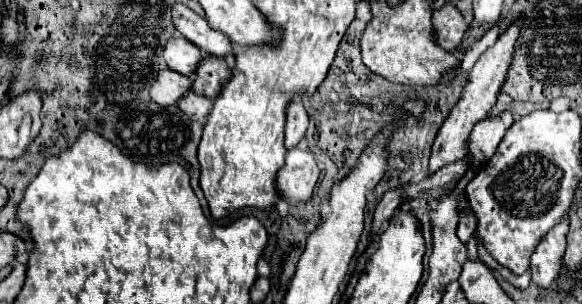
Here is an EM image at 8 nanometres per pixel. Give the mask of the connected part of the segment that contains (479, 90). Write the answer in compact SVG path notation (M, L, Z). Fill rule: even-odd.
M513 23L503 35L499 35L497 43L491 49L487 49L477 59L477 63L473 65L473 69L469 73L469 83L465 85L461 101L449 113L449 117L445 119L445 123L441 125L441 129L439 129L437 137L435 137L431 159L429 159L429 173L435 173L437 169L441 169L441 167L465 157L467 141L469 141L469 135L471 135L475 123L487 119L491 115L491 109L493 109L495 101L497 101L497 91L501 89L503 79L507 75L507 67L511 63L511 53L513 53L513 43L515 43L515 39L519 35L519 29L521 29L521 23Z

